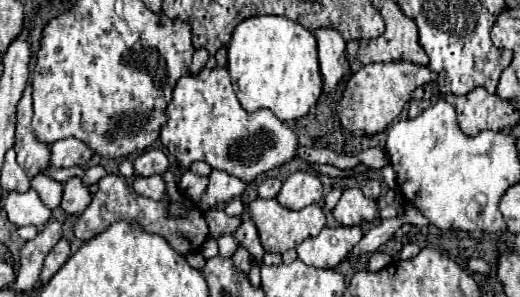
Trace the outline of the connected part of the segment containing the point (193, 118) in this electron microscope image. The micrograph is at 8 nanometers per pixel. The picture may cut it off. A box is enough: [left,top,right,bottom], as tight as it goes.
[160,68,298,182]

